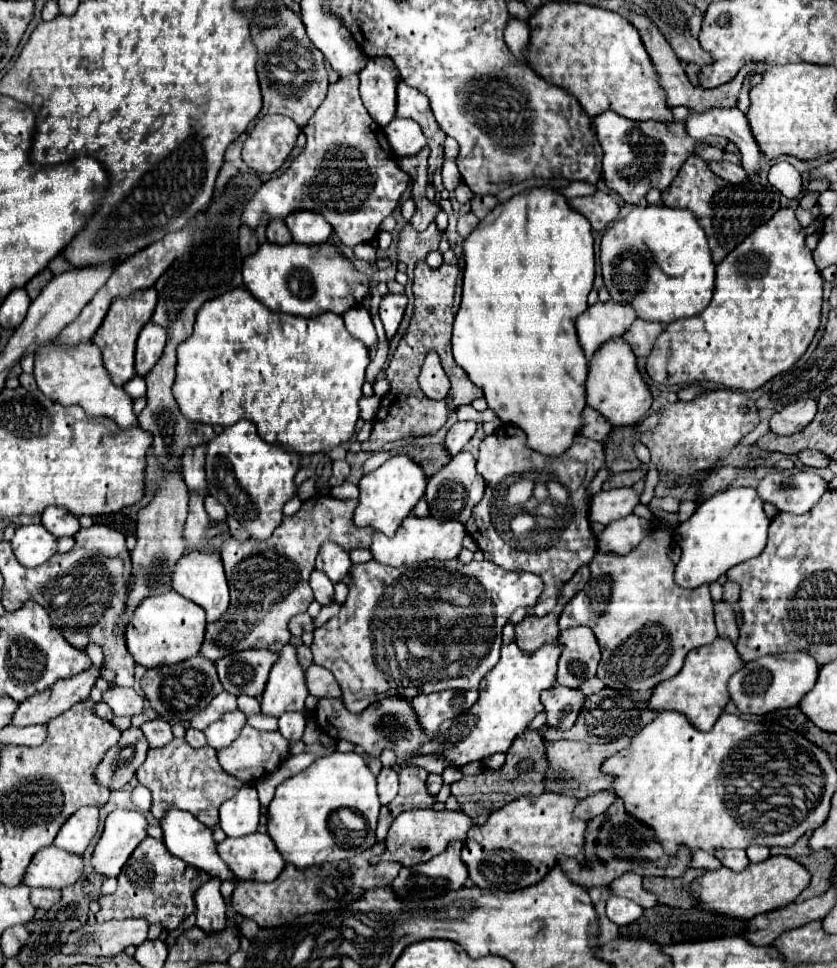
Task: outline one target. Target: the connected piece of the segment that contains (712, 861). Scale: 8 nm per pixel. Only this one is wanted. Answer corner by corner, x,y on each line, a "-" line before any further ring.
693,851
689,867
693,867
693,869
705,869
705,871
715,871
715,869
721,867
721,863
715,859
713,853
707,853
707,851

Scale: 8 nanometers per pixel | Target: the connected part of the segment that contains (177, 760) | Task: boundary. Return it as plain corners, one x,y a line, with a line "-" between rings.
173,739
165,747
149,749
145,763
137,771
137,779
143,787
147,787
153,793
151,813
155,819
161,819
163,811
167,811
169,807
177,807
193,813
209,829
219,823
221,803
231,799
243,787
239,779
227,775
221,769
215,749
193,749
191,745
187,745
185,739

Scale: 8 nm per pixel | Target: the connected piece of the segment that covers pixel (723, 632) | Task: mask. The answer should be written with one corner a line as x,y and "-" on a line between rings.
725,601
715,603
715,625
717,625
719,637
727,637
733,643
737,643
737,639
739,639
739,627
737,627
735,613
733,613
733,609
731,609
729,603
725,603

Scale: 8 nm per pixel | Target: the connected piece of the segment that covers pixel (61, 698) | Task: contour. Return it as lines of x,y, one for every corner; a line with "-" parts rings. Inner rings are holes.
99,667
87,669
87,673
79,673
79,677
69,677
67,681
57,681
47,693
35,693
23,701
13,717
13,725
27,727
33,723
47,723
51,717
65,713
75,703
89,697
95,681
101,677

